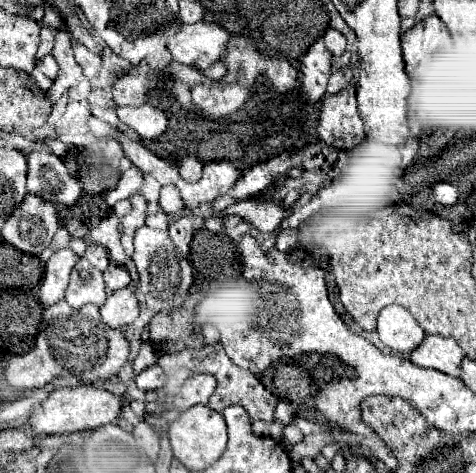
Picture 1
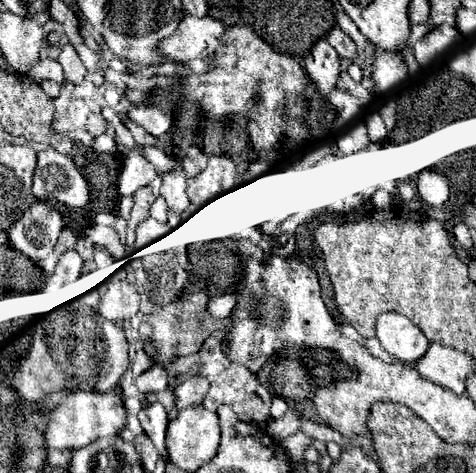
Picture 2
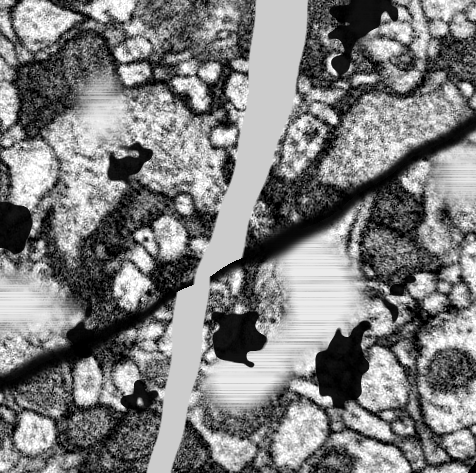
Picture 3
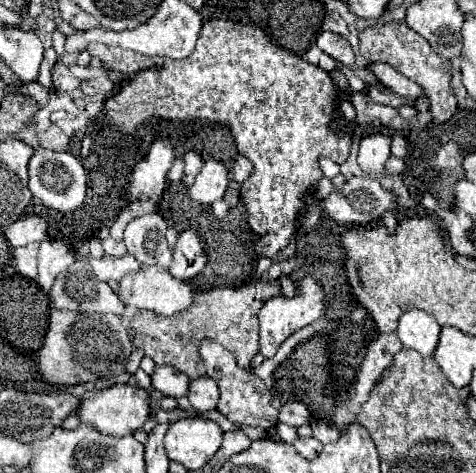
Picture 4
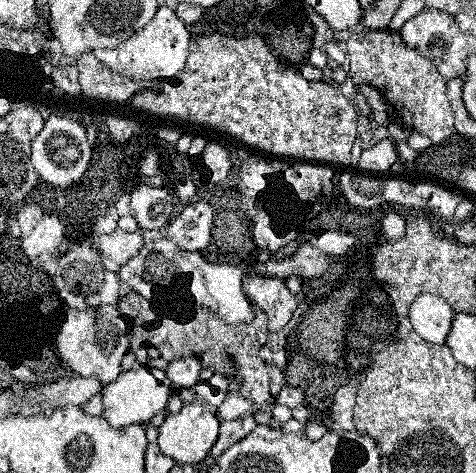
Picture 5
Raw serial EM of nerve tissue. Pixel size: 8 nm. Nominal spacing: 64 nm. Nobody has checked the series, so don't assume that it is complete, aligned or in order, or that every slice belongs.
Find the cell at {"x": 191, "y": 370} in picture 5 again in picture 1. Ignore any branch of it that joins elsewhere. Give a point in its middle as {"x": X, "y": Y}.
{"x": 153, "y": 379}

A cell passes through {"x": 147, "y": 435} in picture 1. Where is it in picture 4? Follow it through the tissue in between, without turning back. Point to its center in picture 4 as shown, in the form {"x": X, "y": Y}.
{"x": 158, "y": 463}

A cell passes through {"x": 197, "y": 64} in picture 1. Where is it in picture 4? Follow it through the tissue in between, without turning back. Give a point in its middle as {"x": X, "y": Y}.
{"x": 173, "y": 33}

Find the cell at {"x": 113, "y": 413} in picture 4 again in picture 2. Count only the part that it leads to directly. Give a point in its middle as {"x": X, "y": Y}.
{"x": 79, "y": 420}

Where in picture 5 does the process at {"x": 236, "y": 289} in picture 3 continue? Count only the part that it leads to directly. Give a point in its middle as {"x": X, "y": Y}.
{"x": 192, "y": 230}

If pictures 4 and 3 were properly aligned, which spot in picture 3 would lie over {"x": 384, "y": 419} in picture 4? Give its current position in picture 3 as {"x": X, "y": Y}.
{"x": 472, "y": 216}

